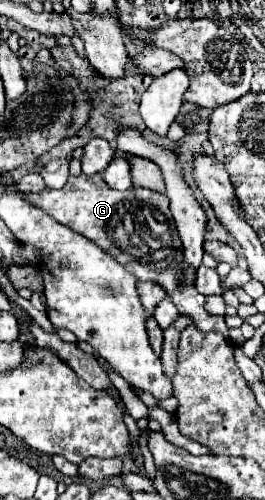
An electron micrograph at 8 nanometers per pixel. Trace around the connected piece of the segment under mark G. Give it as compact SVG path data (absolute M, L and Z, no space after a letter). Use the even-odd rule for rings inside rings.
M80 174L80 176L70 176L66 186L60 190L44 188L42 192L26 194L26 198L28 198L28 202L34 202L34 206L46 210L46 214L50 214L60 224L70 226L74 232L86 236L96 246L110 252L138 280L158 282L172 298L178 312L190 316L194 320L194 326L198 326L198 330L222 332L228 336L224 318L206 314L204 296L192 284L196 272L190 270L190 274L186 274L186 282L182 286L178 286L178 270L182 270L182 244L180 244L178 232L176 232L170 208L164 206L164 194L152 192L148 188L138 188L138 190L128 188L128 190L120 192L120 190L106 186L106 182L102 182L100 174L94 174L94 176ZM132 208L138 208L144 214L144 218L156 220L156 224L148 222L148 226L144 230L140 226L140 222L136 220L138 210L132 210Z

